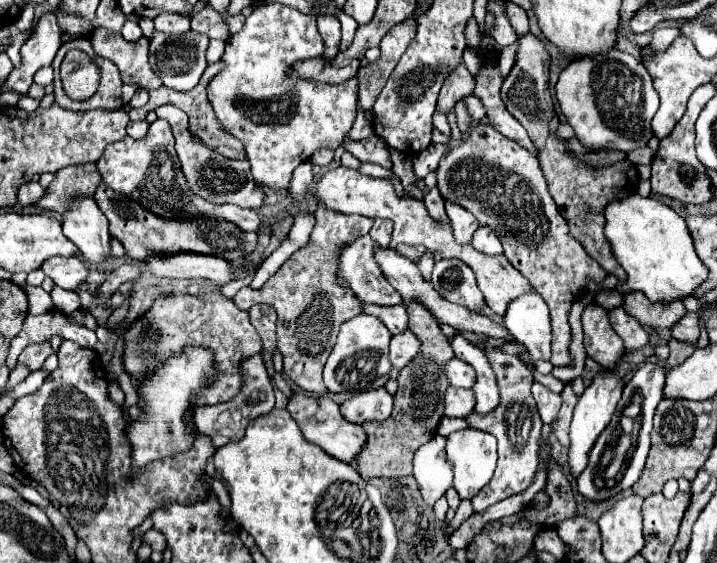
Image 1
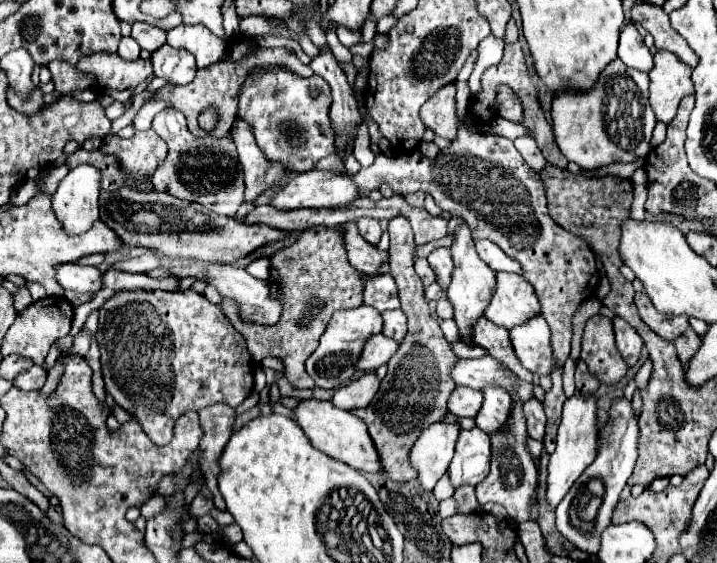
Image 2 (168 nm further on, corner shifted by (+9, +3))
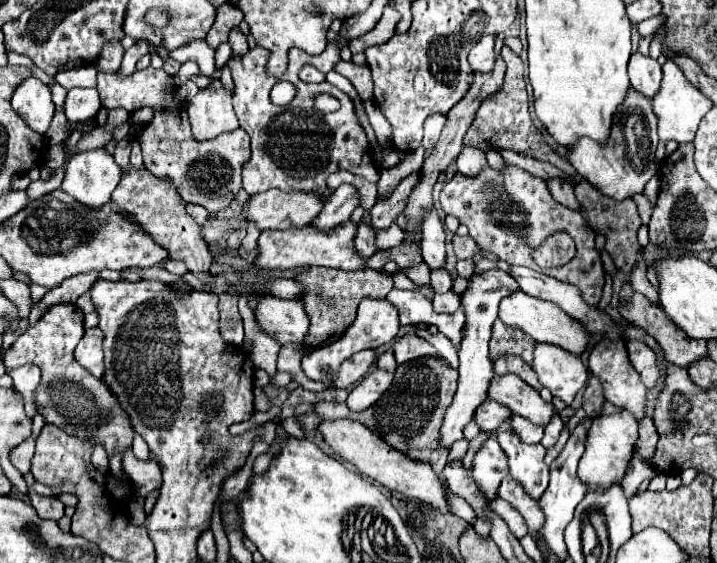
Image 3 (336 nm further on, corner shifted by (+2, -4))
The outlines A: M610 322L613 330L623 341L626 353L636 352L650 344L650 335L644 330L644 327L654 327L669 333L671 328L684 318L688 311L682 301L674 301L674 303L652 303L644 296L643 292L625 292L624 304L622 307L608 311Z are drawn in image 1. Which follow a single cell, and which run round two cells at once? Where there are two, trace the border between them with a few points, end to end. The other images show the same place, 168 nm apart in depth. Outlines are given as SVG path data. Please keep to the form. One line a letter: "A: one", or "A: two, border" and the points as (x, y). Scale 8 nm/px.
A: two, border (621, 307), (633, 316), (644, 326)

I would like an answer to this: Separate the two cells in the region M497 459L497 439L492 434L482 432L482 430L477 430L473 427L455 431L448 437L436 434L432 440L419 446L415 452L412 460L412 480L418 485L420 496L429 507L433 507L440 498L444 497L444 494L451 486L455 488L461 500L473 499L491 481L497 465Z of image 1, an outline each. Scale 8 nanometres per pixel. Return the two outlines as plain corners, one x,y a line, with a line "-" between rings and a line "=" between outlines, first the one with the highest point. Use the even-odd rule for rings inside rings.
473,427
458,430
447,437
446,453
453,465
452,487
455,488
461,500
473,499
491,481
494,474
498,459
497,439
492,434
=
436,434
419,446
412,460
412,480
429,507
444,497
454,480
453,465
446,453
447,437

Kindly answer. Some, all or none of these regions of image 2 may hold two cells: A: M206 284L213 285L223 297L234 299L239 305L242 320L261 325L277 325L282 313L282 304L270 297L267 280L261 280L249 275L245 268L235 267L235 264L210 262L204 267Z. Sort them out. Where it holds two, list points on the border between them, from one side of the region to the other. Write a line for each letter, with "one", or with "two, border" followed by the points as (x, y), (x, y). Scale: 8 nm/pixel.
A: one

